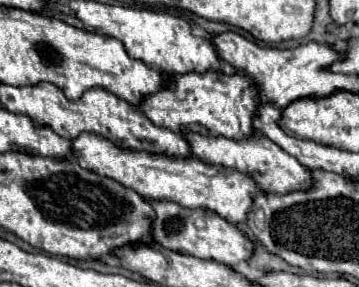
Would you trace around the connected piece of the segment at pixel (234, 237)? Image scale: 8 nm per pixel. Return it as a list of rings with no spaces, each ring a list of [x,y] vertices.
[[[145,199],[145,201],[155,211],[155,217],[151,219],[153,243],[157,243],[165,249],[171,249],[171,251],[199,257],[199,259],[213,259],[227,267],[235,267],[237,263],[247,261],[251,257],[253,241],[243,237],[243,233],[235,225],[227,223],[223,217],[215,215],[213,211],[189,209],[189,207],[183,207],[173,201],[157,201],[157,199]]]

